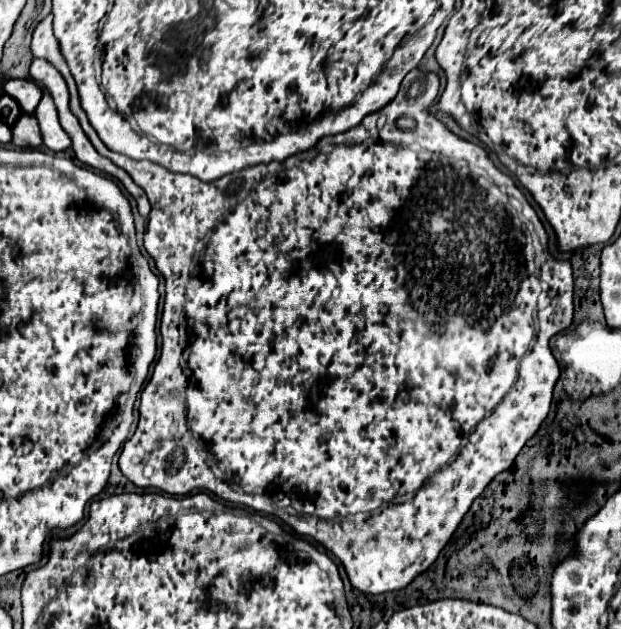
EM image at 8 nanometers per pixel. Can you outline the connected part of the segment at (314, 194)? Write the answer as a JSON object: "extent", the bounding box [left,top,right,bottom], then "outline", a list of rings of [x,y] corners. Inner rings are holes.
{"extent":[32,16,574,594],"outline":[[[52,16],[44,18],[36,30],[34,30],[34,36],[32,36],[32,52],[40,52],[40,58],[48,60],[66,80],[68,84],[68,90],[70,90],[70,110],[76,114],[76,118],[80,120],[86,136],[90,138],[90,142],[94,144],[94,148],[110,158],[116,166],[124,168],[132,178],[134,182],[146,192],[150,204],[152,204],[152,212],[148,216],[148,224],[146,224],[146,234],[144,234],[144,248],[146,252],[154,258],[156,262],[156,268],[158,272],[164,276],[164,284],[166,284],[166,300],[164,300],[164,314],[162,314],[162,324],[160,324],[160,332],[162,332],[162,356],[158,358],[156,366],[154,366],[154,372],[152,372],[152,378],[150,382],[146,384],[146,388],[142,390],[142,398],[140,398],[140,422],[136,426],[136,432],[134,436],[124,444],[122,448],[122,454],[120,454],[120,470],[122,474],[134,482],[136,486],[140,488],[158,488],[162,492],[168,492],[168,494],[176,494],[176,496],[184,496],[188,492],[192,492],[192,488],[202,488],[202,490],[210,490],[214,492],[218,498],[222,500],[230,500],[230,502],[236,502],[236,504],[246,504],[250,508],[254,508],[256,512],[266,512],[266,514],[278,514],[286,524],[290,524],[298,534],[306,534],[306,536],[314,536],[320,544],[324,544],[334,556],[340,558],[340,562],[344,564],[346,568],[346,574],[352,582],[354,588],[366,592],[366,594],[384,594],[384,592],[392,592],[392,590],[400,590],[400,588],[406,588],[420,572],[424,572],[434,560],[436,556],[440,554],[440,550],[446,546],[446,542],[450,540],[450,536],[454,534],[454,530],[458,528],[460,520],[464,518],[464,514],[468,512],[470,504],[474,502],[474,498],[478,498],[482,494],[482,490],[492,482],[492,478],[504,470],[508,470],[514,462],[514,458],[518,456],[518,452],[522,450],[522,446],[536,434],[536,430],[540,428],[540,424],[544,422],[544,418],[548,416],[548,410],[550,410],[550,402],[552,402],[552,390],[554,390],[554,384],[560,376],[560,368],[558,368],[558,362],[556,358],[552,356],[552,350],[550,350],[550,338],[556,336],[558,332],[566,330],[573,322],[574,304],[574,280],[572,280],[572,268],[570,268],[570,262],[568,260],[556,260],[548,254],[546,250],[546,234],[544,234],[544,228],[542,228],[542,222],[538,220],[534,208],[528,204],[526,196],[522,194],[522,190],[512,182],[512,178],[504,172],[500,172],[498,168],[494,168],[492,160],[488,158],[486,150],[478,144],[472,144],[472,142],[466,142],[466,140],[460,140],[458,136],[454,136],[452,132],[446,130],[446,126],[430,112],[436,96],[438,96],[438,88],[440,88],[440,82],[438,82],[438,76],[432,74],[432,72],[422,72],[422,70],[412,70],[400,84],[400,92],[398,96],[388,104],[384,106],[384,110],[378,110],[378,112],[372,112],[370,116],[366,116],[360,126],[344,132],[344,134],[336,134],[336,136],[328,136],[324,140],[320,140],[318,148],[314,152],[308,152],[300,164],[288,168],[284,164],[258,164],[258,166],[250,166],[242,172],[232,172],[228,176],[222,176],[214,182],[200,182],[198,178],[192,178],[188,174],[172,174],[168,170],[164,170],[162,166],[154,164],[154,162],[146,162],[146,160],[130,160],[128,156],[122,156],[122,154],[116,154],[112,150],[108,150],[104,146],[104,142],[98,138],[96,130],[90,126],[88,122],[88,116],[86,112],[82,110],[80,106],[80,96],[78,96],[78,90],[76,90],[76,82],[66,66],[66,60],[62,58],[60,54],[60,46],[58,46],[58,40],[54,38],[54,32],[52,32]],[[510,198],[520,198],[520,210],[512,204]],[[536,226],[536,234],[542,236],[542,242],[544,242],[544,248],[536,250],[534,254],[534,240],[532,240],[532,228]],[[546,284],[548,290],[548,298],[550,298],[550,304],[544,308],[544,312],[540,316],[540,324],[538,324],[538,332],[536,332],[536,338],[534,338],[534,310],[536,310],[536,300],[538,300],[538,294],[540,294],[540,286]]]}

